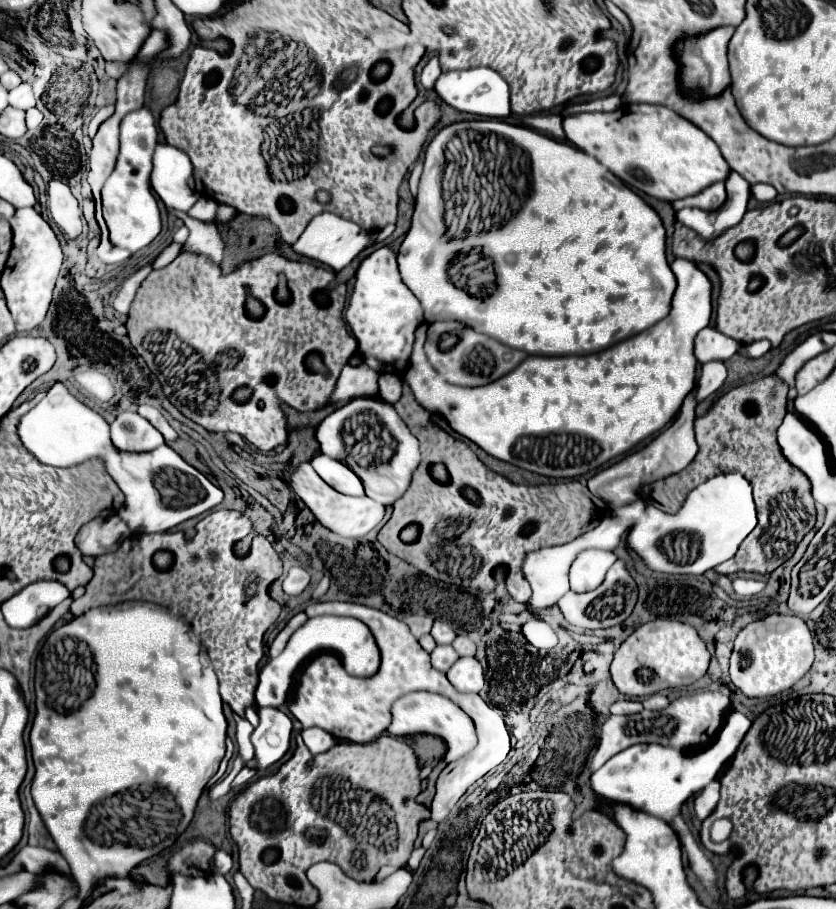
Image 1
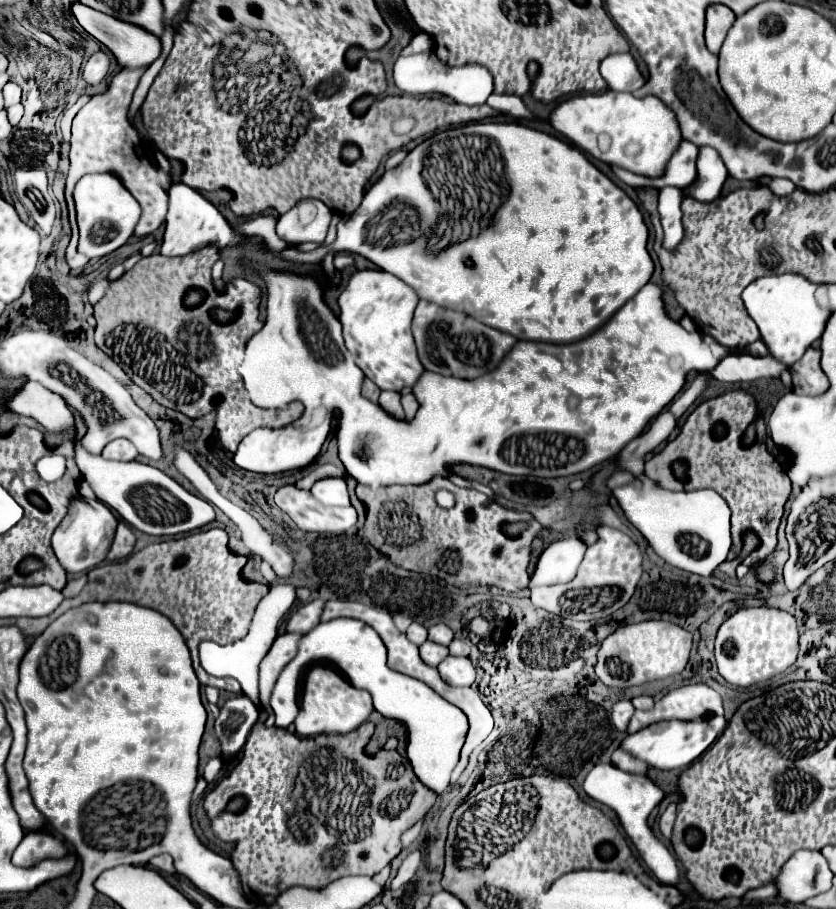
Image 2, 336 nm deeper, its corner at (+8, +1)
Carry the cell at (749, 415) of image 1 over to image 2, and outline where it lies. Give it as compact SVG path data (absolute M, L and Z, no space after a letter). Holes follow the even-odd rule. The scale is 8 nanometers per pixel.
M730 391L700 403L688 415L680 435L670 441L662 453L646 461L646 475L670 491L708 487L726 499L732 509L732 549L728 559L738 557L746 531L754 531L760 537L760 547L742 561L744 565L754 567L774 551L776 529L792 487L782 465L766 451L766 425L762 417L758 417L754 399L746 391ZM716 427L722 427L722 433L716 433ZM674 463L686 465L684 479L674 475Z

